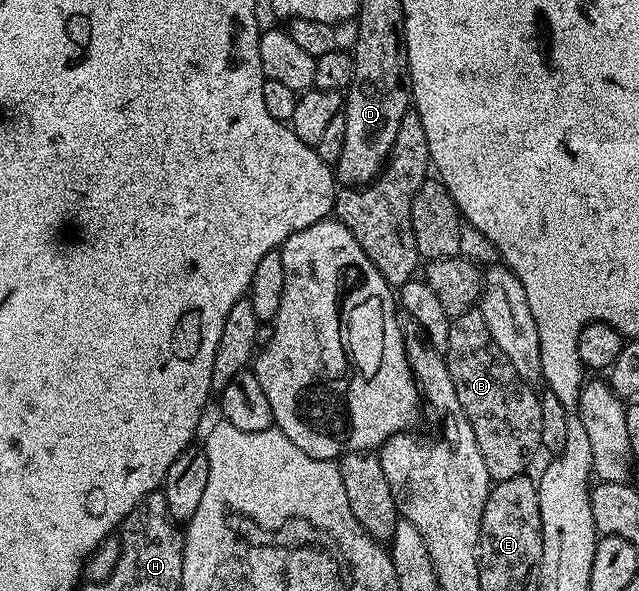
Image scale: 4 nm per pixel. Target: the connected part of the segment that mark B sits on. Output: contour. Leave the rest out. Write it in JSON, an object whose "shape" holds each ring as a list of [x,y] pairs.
{"shape":[[[479,309],[462,313],[450,325],[450,341],[446,352],[448,372],[454,381],[454,389],[458,393],[458,405],[462,405],[465,417],[470,421],[470,429],[474,429],[474,441],[478,441],[478,449],[482,453],[482,461],[486,461],[486,473],[493,484],[510,481],[510,477],[518,477],[529,469],[528,462],[541,450],[542,437],[542,405],[539,394],[531,391],[529,384],[506,361],[506,353],[494,345],[494,337],[490,337],[490,329],[486,329],[486,321]]]}

